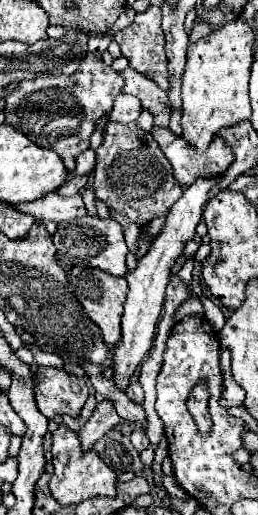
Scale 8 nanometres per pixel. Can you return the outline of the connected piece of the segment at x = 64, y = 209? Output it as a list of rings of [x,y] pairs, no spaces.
[[[56,191],[48,193],[46,197],[40,197],[38,201],[30,201],[30,203],[22,203],[16,205],[16,209],[20,213],[32,215],[34,219],[40,221],[70,221],[70,219],[80,219],[86,215],[86,207],[80,195],[72,195],[72,197],[62,197]]]

